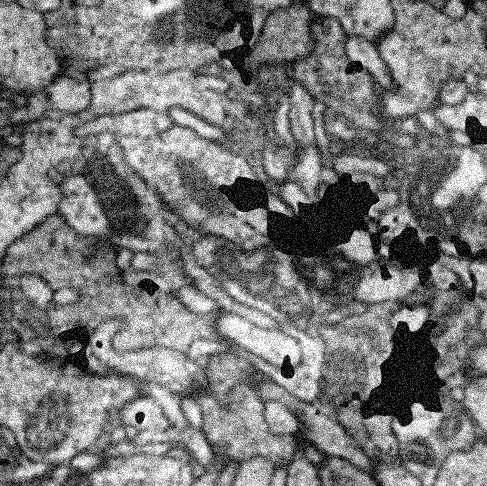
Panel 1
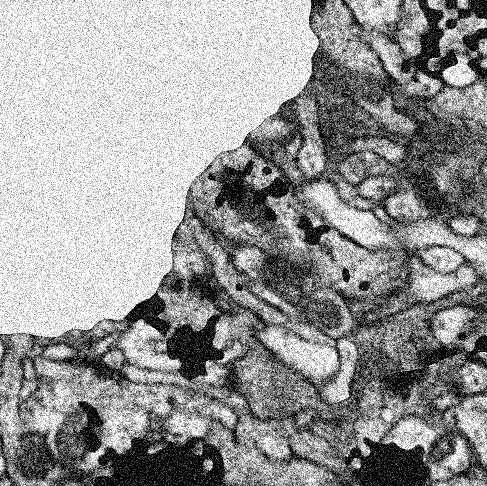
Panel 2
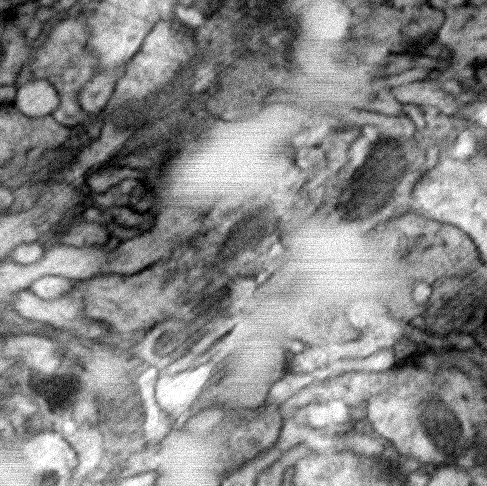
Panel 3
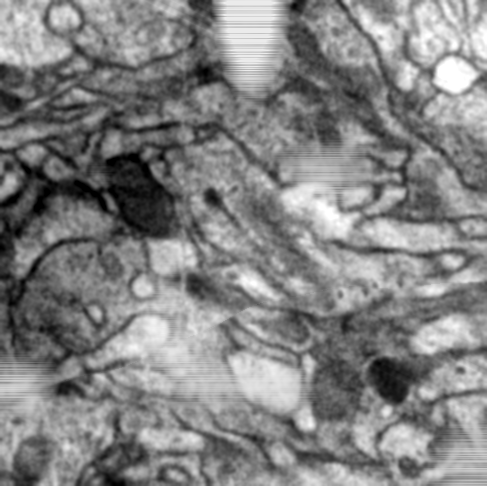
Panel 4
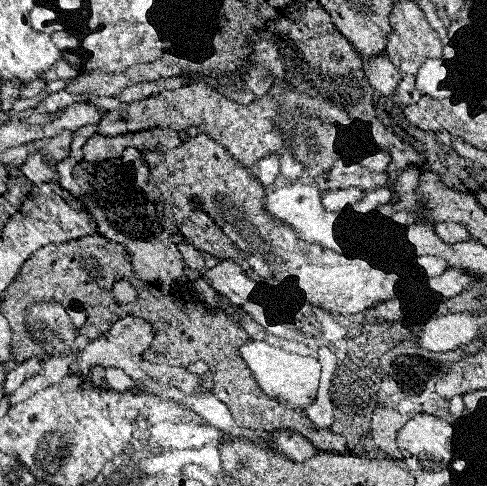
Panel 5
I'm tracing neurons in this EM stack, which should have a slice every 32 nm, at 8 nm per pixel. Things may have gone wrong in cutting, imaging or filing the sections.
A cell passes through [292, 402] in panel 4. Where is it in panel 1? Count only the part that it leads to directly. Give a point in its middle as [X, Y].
[277, 350]

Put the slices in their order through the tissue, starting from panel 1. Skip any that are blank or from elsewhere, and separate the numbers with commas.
1, 2, 3, 5, 4

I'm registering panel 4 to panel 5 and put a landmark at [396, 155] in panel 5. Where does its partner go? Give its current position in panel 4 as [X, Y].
[413, 151]

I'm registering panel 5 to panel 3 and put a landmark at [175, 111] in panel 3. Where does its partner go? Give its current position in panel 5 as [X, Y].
[300, 91]

